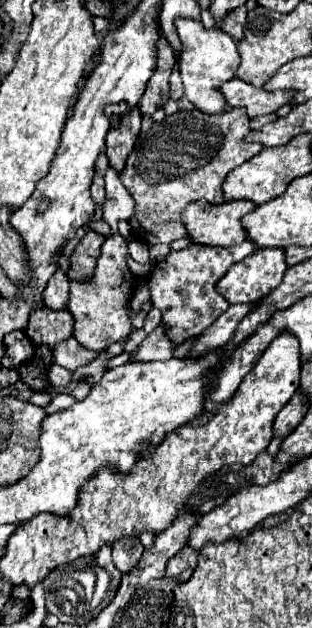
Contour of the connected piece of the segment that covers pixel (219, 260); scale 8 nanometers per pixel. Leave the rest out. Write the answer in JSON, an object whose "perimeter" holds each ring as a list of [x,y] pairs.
{"perimeter":[[[244,241],[242,245],[232,245],[230,249],[208,249],[208,245],[192,245],[182,251],[172,251],[164,261],[154,263],[150,271],[150,293],[154,305],[162,311],[162,321],[166,323],[168,335],[174,343],[180,345],[182,341],[200,335],[230,307],[230,303],[220,297],[216,283],[234,263],[242,261],[254,251],[254,241]]]}

